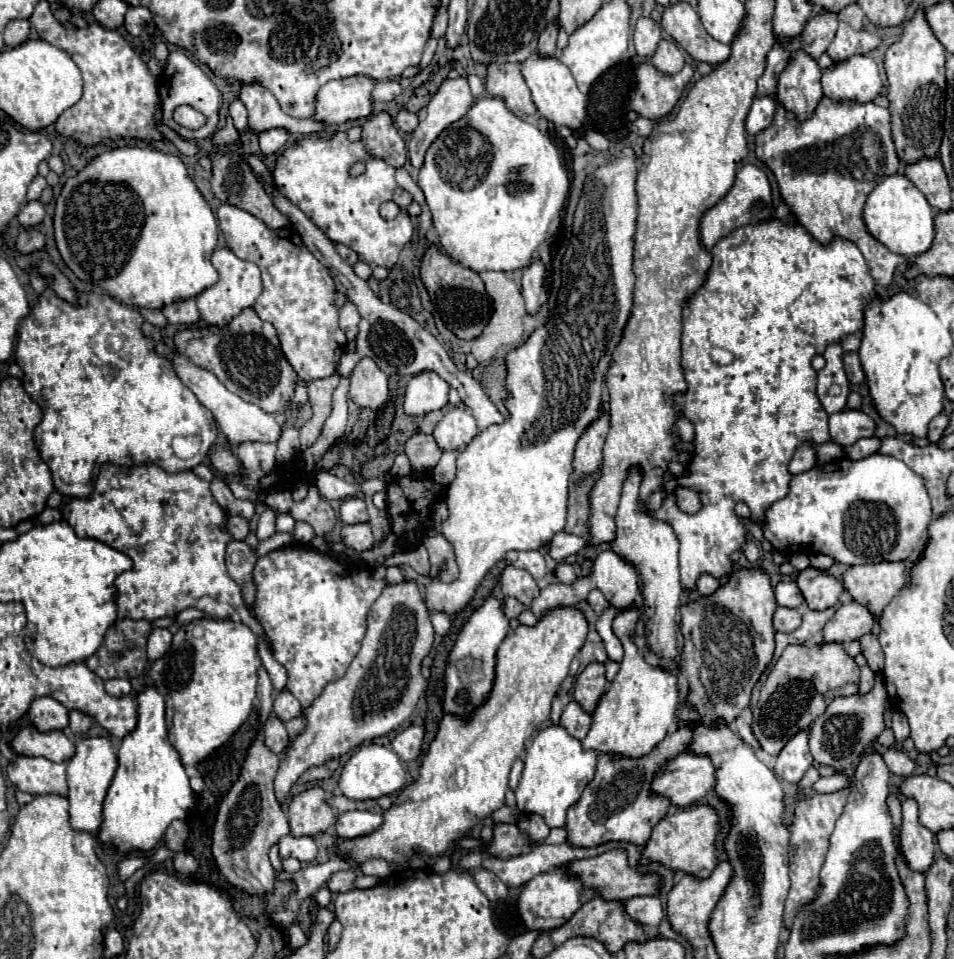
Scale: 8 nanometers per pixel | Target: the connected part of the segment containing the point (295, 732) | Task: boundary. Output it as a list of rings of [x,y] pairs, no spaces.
[[[301,714],[301,716],[297,716],[297,718],[293,718],[293,720],[289,720],[287,724],[285,724],[285,728],[289,728],[289,744],[307,728],[307,720],[305,720],[305,714]]]

